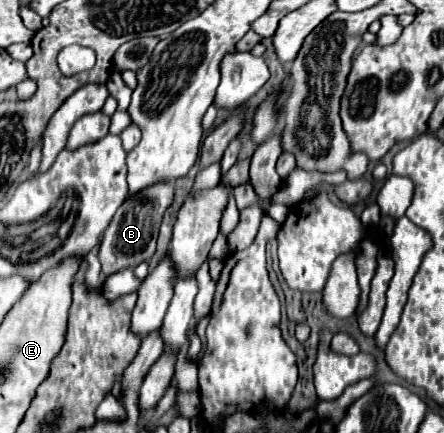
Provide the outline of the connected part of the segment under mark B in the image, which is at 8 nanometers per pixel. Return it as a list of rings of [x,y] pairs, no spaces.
[[[152,185],[150,189],[144,189],[142,193],[136,193],[134,197],[128,197],[120,209],[116,211],[116,215],[112,217],[110,225],[104,231],[102,243],[100,243],[100,251],[98,251],[98,259],[102,263],[102,277],[110,277],[122,269],[128,267],[136,267],[142,261],[148,261],[154,251],[156,251],[156,237],[158,237],[158,229],[162,223],[162,215],[164,211],[172,205],[172,191],[174,185]]]

